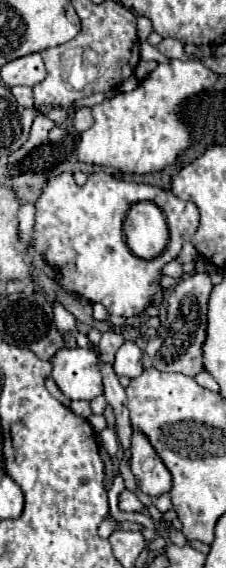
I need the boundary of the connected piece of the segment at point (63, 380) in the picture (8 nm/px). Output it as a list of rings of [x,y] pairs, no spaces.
[[[59,349],[53,359],[53,381],[65,397],[91,401],[103,393],[99,357],[91,349]]]

